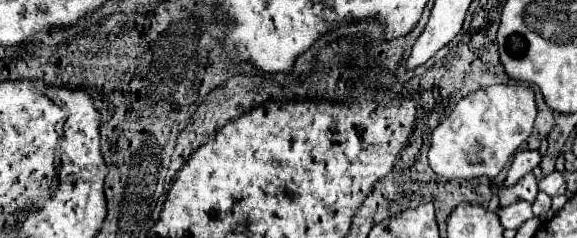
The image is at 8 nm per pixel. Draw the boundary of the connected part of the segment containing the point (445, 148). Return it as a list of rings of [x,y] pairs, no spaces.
[[[492,85],[486,89],[480,89],[476,93],[470,93],[464,97],[452,115],[444,119],[434,131],[432,131],[432,143],[428,151],[428,161],[434,173],[446,177],[446,179],[472,179],[472,177],[490,177],[494,179],[506,165],[508,157],[516,153],[516,149],[528,139],[532,133],[532,125],[536,119],[536,103],[534,103],[534,89],[526,85]]]

